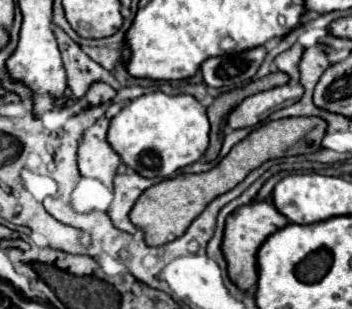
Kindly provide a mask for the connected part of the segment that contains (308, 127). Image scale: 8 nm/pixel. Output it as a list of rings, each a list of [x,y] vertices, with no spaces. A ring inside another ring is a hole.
[[[290,117],[290,119],[278,119],[260,125],[254,129],[246,139],[236,143],[232,151],[210,171],[198,173],[198,175],[178,175],[172,179],[164,179],[134,203],[130,211],[130,221],[144,231],[144,241],[150,247],[160,247],[176,237],[180,237],[188,225],[202,213],[202,209],[218,195],[230,191],[234,185],[238,185],[252,169],[260,167],[268,159],[284,157],[284,155],[304,155],[304,153],[314,153],[320,149],[320,141],[324,137],[326,123],[320,117]]]

